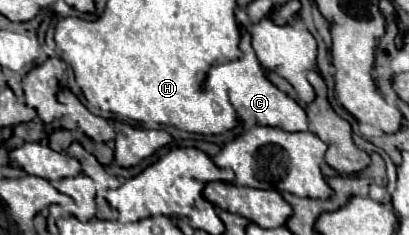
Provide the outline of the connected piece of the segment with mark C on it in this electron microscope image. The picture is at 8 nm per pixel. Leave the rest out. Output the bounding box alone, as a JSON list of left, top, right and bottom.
[205,31,307,131]

